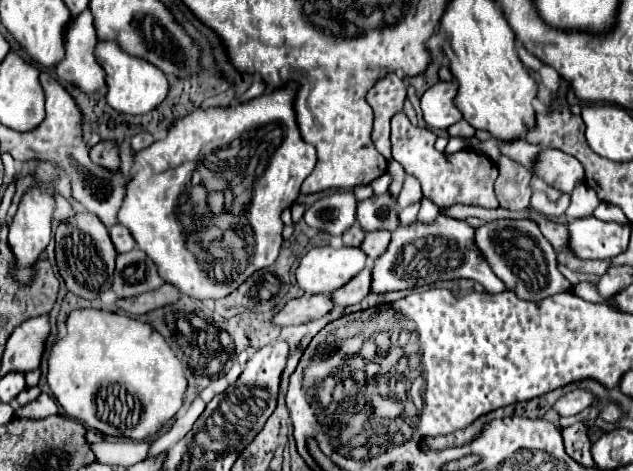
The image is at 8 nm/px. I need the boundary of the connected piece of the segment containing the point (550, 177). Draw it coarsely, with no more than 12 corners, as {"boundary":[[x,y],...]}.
{"boundary":[[542,150],[536,170],[568,194],[584,166],[562,150]]}

